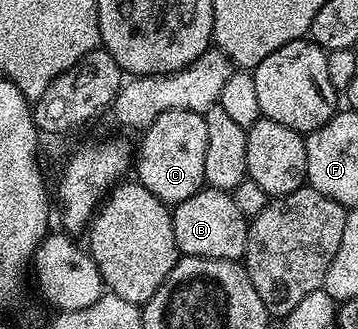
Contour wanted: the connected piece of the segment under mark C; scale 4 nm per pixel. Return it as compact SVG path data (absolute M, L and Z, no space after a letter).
M165 111L141 132L140 138L142 144L136 147L132 167L135 172L138 170L137 182L142 183L152 197L160 197L162 203L173 205L188 201L188 197L203 190L206 182L204 149L208 149L205 115L191 111Z

